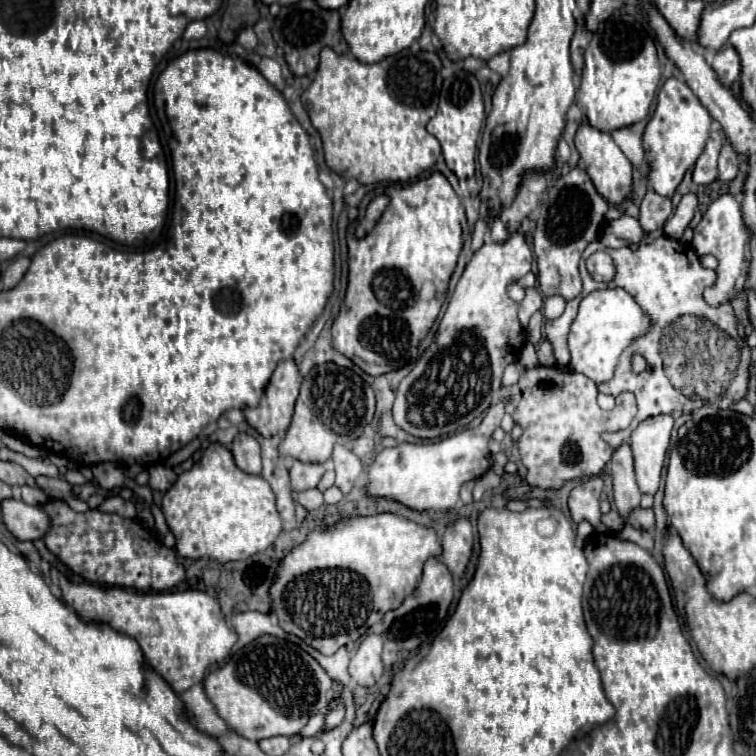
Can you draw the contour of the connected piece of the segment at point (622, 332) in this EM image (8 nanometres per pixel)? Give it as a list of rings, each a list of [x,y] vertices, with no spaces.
[[[598,289],[586,295],[580,303],[578,317],[574,319],[568,335],[568,347],[572,353],[570,369],[590,377],[596,385],[610,381],[618,365],[620,353],[636,339],[650,331],[652,319],[648,313],[628,295],[624,289]]]

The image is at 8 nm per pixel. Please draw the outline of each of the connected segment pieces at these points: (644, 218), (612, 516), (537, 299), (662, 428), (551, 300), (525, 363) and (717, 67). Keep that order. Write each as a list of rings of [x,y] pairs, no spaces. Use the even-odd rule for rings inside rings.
[[[648,187],[642,203],[640,203],[640,225],[646,233],[654,233],[654,231],[660,231],[666,223],[666,219],[670,217],[672,213],[672,203],[670,199],[654,193],[654,189]]]
[[[612,509],[602,517],[602,523],[604,523],[608,529],[612,529],[612,531],[620,531],[620,529],[624,527],[622,517],[620,517],[616,511],[612,511]]]
[[[528,287],[518,310],[518,317],[523,328],[526,328],[532,314],[540,310],[542,306],[543,298],[540,291],[536,287]]]
[[[656,415],[642,421],[632,431],[630,447],[634,453],[636,483],[642,493],[654,495],[658,491],[666,451],[670,445],[672,425],[672,415]]]
[[[548,297],[546,301],[544,301],[544,317],[546,319],[556,319],[556,317],[560,317],[562,315],[562,311],[564,311],[564,305],[566,305],[566,301],[562,299],[562,297]]]
[[[526,343],[526,345],[524,345],[518,363],[520,363],[524,369],[530,369],[530,367],[538,367],[538,365],[540,365],[538,355],[536,355],[536,349],[534,349],[532,343]]]
[[[726,45],[722,51],[718,51],[714,55],[712,69],[716,71],[720,83],[726,83],[726,85],[734,83],[740,77],[740,59],[736,49],[732,45]]]

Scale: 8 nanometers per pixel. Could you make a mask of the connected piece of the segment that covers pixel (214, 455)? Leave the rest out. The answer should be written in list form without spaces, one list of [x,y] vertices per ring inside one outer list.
[[[212,443],[192,469],[178,475],[162,499],[162,513],[176,537],[180,557],[210,557],[220,563],[242,561],[268,549],[282,529],[270,483],[236,467],[228,447]]]

